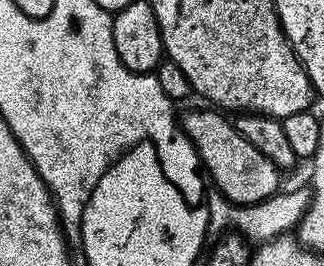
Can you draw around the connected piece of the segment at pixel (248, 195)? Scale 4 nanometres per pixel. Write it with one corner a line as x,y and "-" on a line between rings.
212,108
204,109
208,110
192,110
185,117
183,115
180,123
184,129
184,134
191,140
199,153
201,165
217,191
223,194
229,203
236,206
257,205
277,193
278,182
282,177
279,167
276,167
268,157
264,156
244,136
238,133
235,125
230,120
228,122
225,119
227,117
221,111

